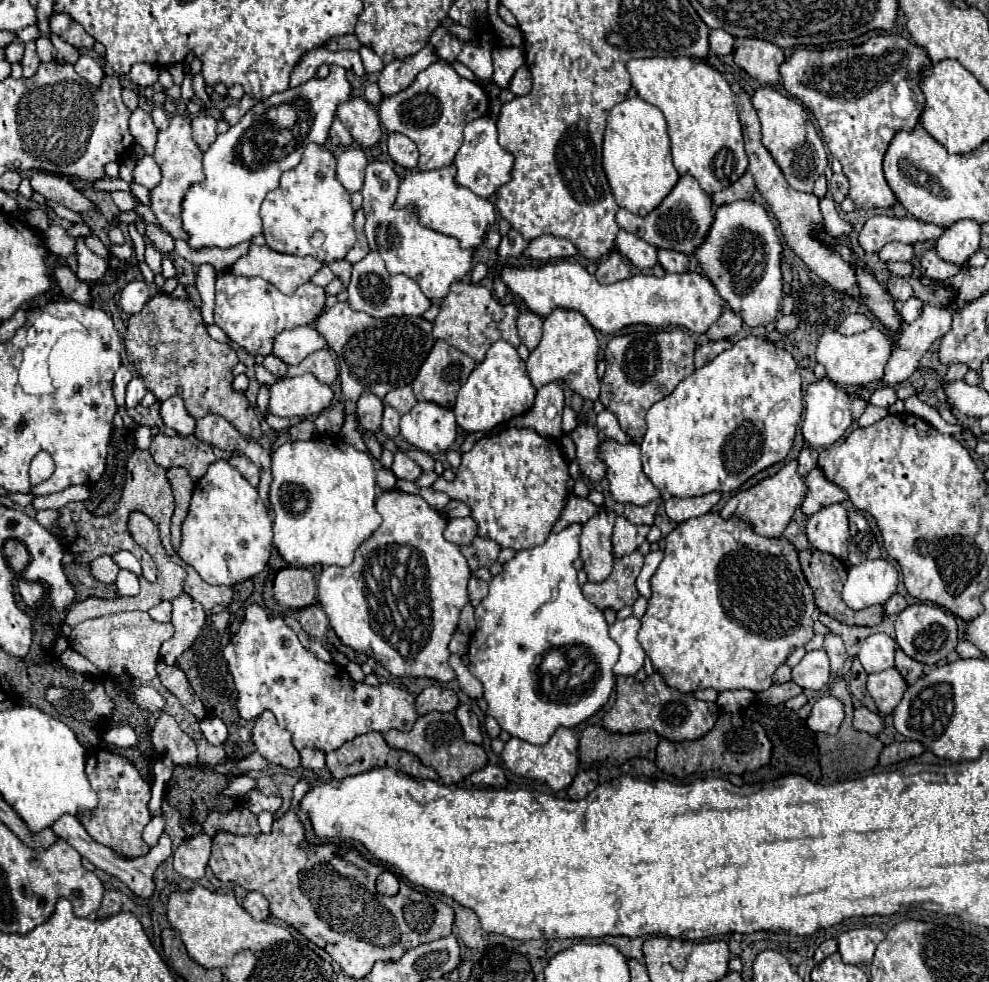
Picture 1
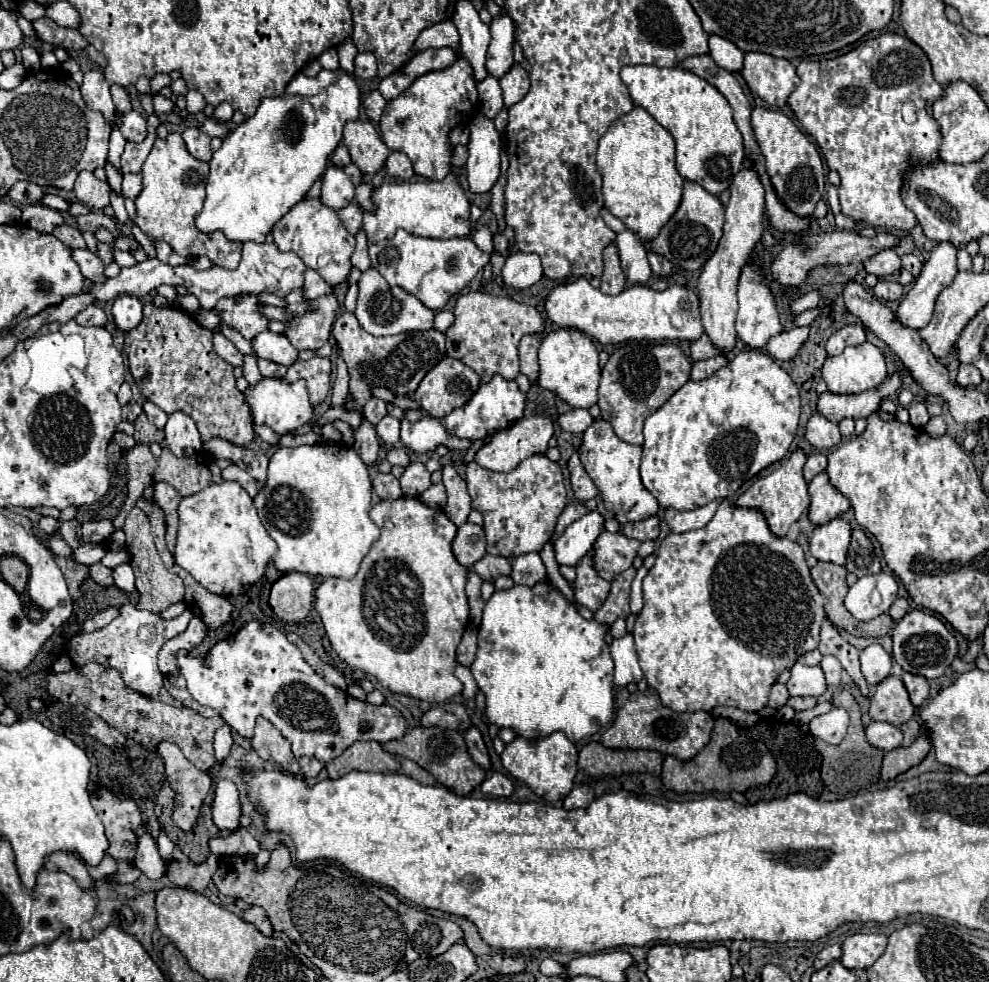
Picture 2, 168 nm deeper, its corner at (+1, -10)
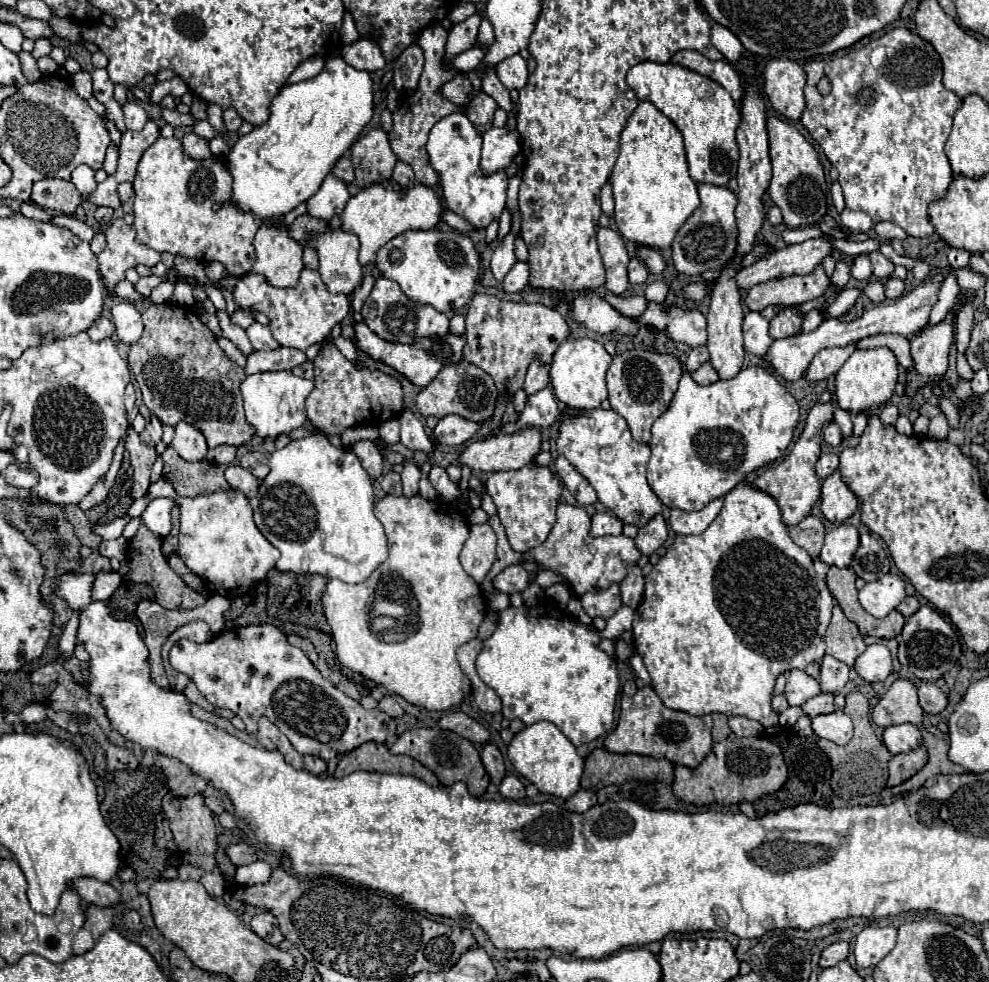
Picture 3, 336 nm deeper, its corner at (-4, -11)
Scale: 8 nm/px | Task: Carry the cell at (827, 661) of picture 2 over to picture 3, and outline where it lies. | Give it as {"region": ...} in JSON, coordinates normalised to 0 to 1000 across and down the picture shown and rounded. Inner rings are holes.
{"region":[[[834,667],[830,673],[830,687],[828,687],[830,704],[836,704],[836,706],[850,704],[856,696],[856,685],[858,685],[858,679],[852,673],[840,667]]]}

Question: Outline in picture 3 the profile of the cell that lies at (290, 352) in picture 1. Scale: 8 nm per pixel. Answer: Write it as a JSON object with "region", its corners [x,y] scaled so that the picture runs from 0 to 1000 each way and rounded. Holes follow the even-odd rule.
{"region":[[[256,329],[252,335],[250,335],[250,341],[252,341],[252,347],[254,351],[260,355],[260,357],[276,357],[276,355],[282,355],[282,347],[274,341],[274,335],[264,331],[264,329]]]}

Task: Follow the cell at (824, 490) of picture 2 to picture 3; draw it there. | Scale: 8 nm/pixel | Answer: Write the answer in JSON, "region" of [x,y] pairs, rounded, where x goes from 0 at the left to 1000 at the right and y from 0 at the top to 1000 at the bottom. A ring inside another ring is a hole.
{"region":[[[848,480],[840,482],[834,490],[832,490],[832,498],[830,498],[830,522],[834,524],[836,531],[848,535],[854,529],[858,529],[865,520],[867,520],[867,506],[862,504],[862,500],[850,490]]]}

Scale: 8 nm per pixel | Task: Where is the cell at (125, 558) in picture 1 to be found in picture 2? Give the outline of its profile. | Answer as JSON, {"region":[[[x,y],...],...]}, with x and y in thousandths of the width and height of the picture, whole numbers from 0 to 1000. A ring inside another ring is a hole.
{"region":[[[109,560],[109,562],[107,562],[107,566],[103,568],[103,574],[105,574],[107,578],[117,578],[119,574],[129,572],[129,570],[131,570],[131,566],[129,566],[129,562],[127,562],[127,560],[123,560],[123,562]]]}

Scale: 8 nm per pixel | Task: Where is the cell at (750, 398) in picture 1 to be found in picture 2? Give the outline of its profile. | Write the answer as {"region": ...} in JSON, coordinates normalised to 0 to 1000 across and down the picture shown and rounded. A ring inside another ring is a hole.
{"region":[[[752,356],[732,375],[708,389],[696,387],[679,405],[651,430],[651,464],[647,485],[669,517],[700,519],[726,507],[736,507],[770,477],[797,460],[809,424],[809,399],[801,385],[768,356]]]}

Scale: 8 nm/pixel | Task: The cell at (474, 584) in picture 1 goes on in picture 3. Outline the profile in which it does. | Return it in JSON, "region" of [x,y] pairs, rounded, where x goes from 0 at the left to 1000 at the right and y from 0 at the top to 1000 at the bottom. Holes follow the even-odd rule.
{"region":[[[494,533],[476,535],[474,549],[470,551],[466,561],[466,577],[482,594],[488,594],[490,586],[494,584],[501,571],[501,553],[503,553],[503,547]]]}

